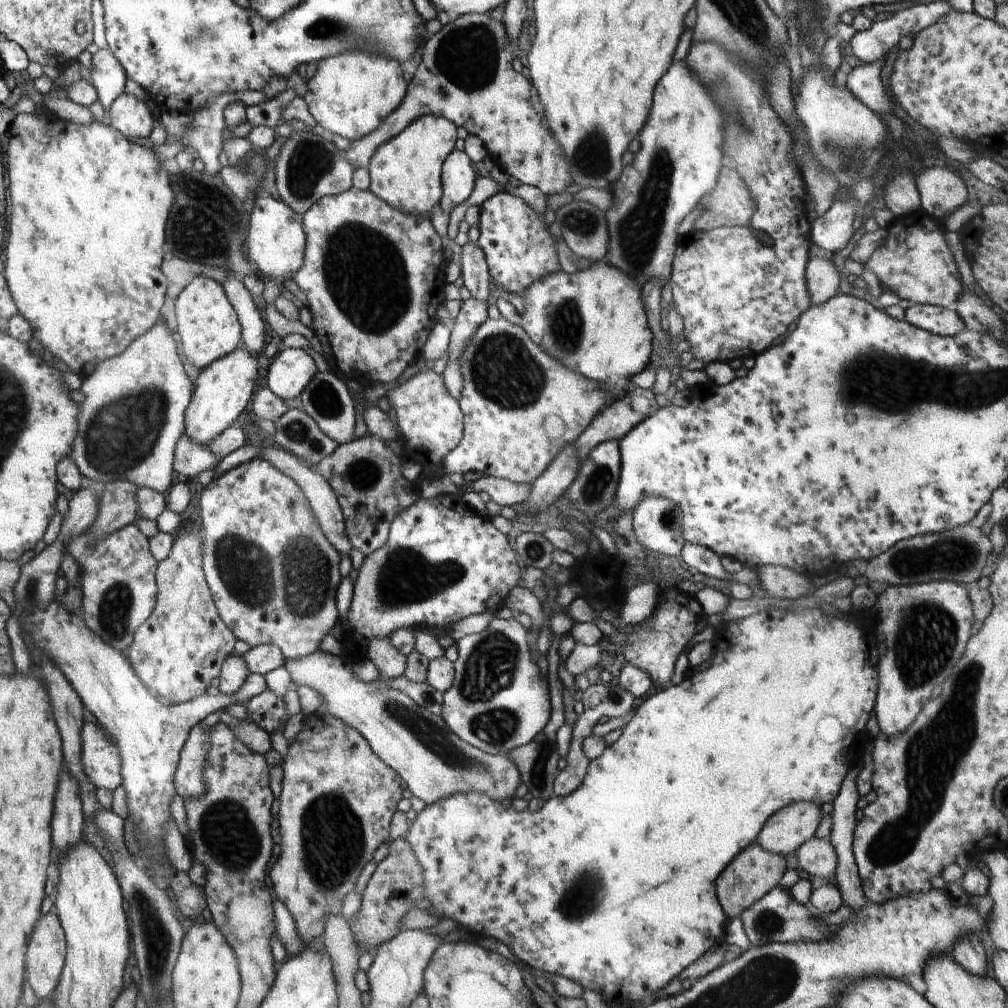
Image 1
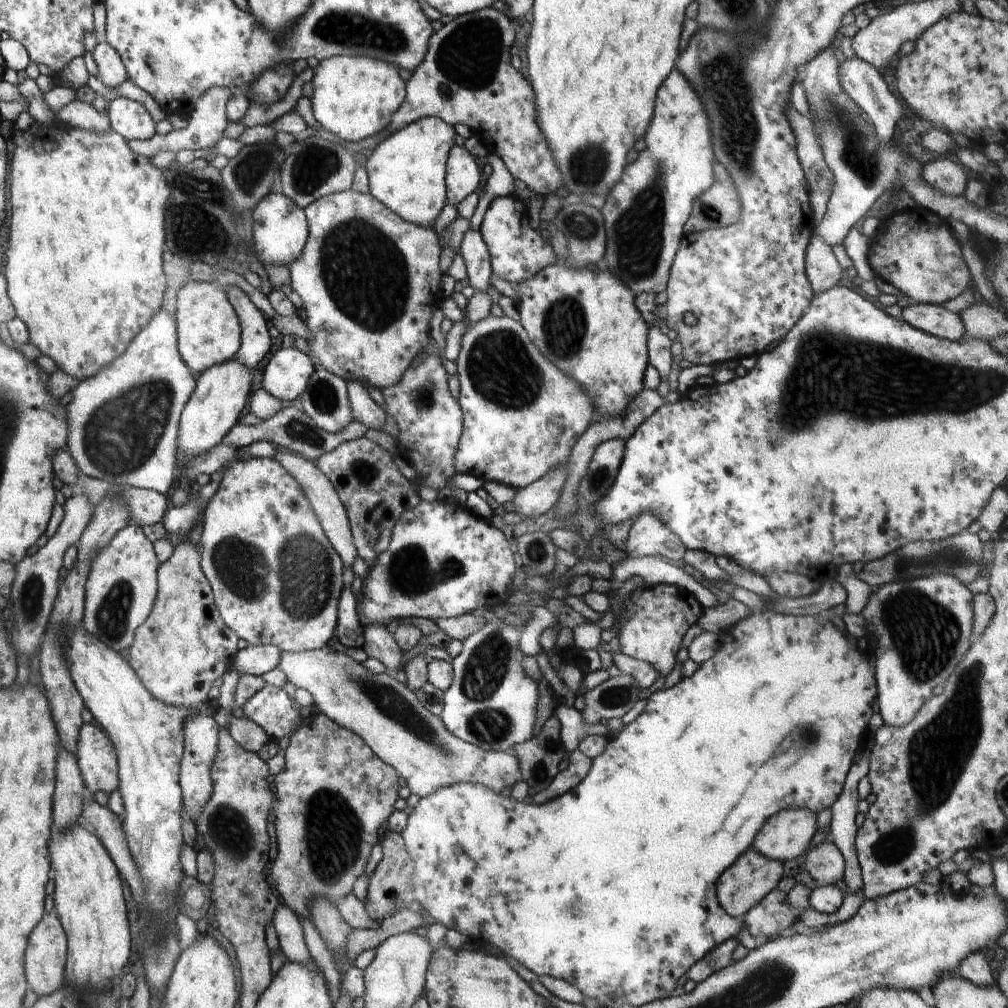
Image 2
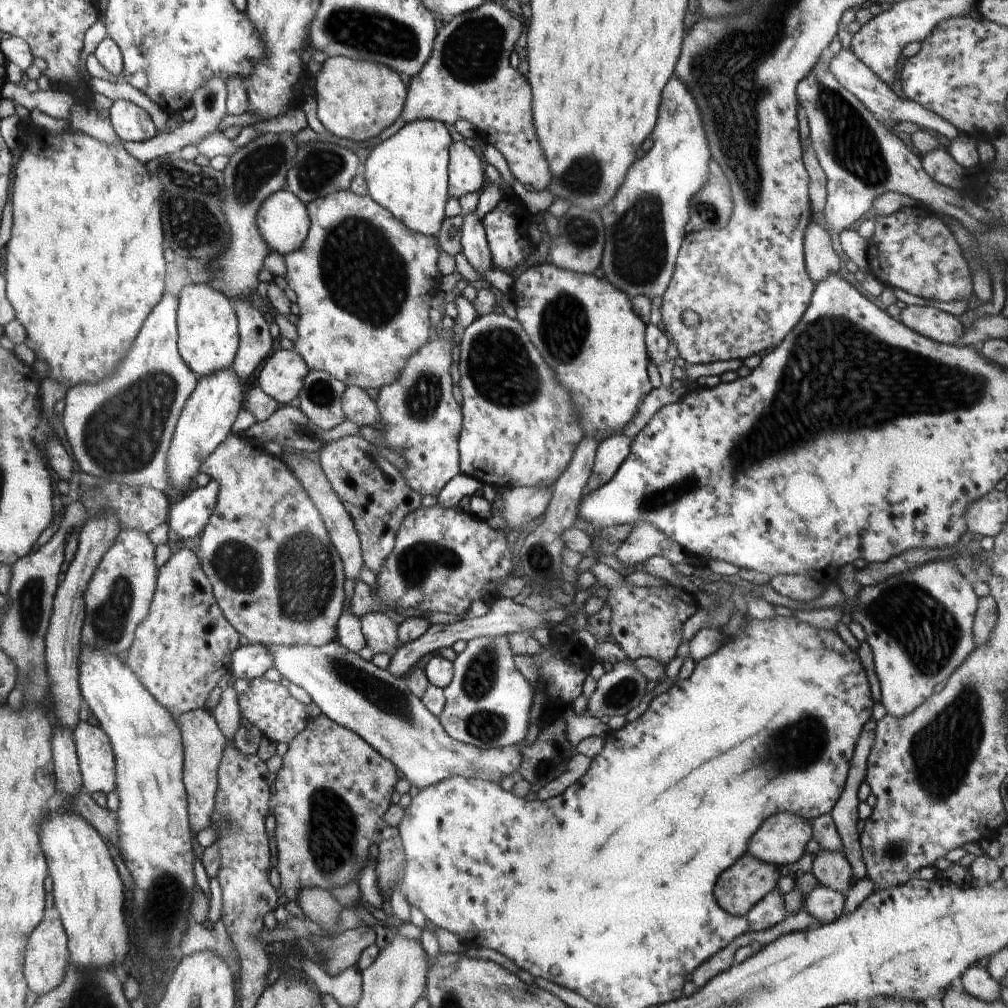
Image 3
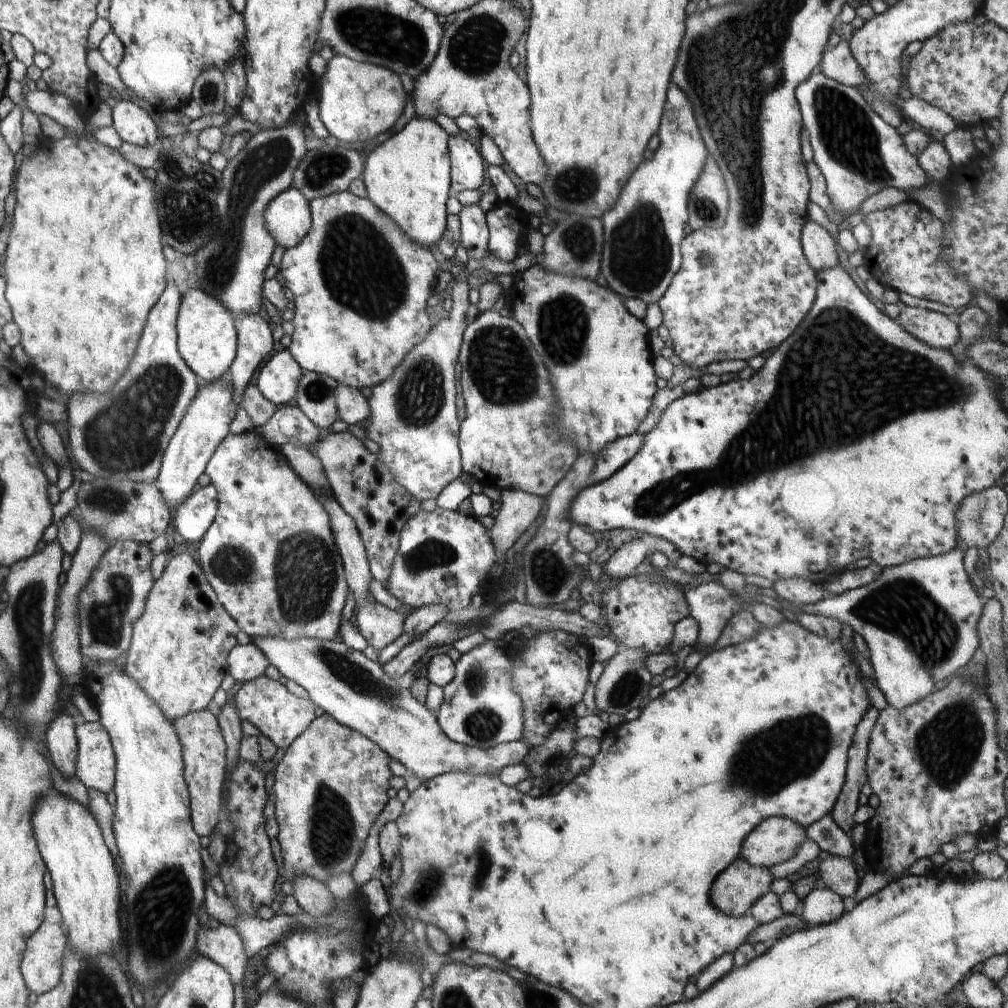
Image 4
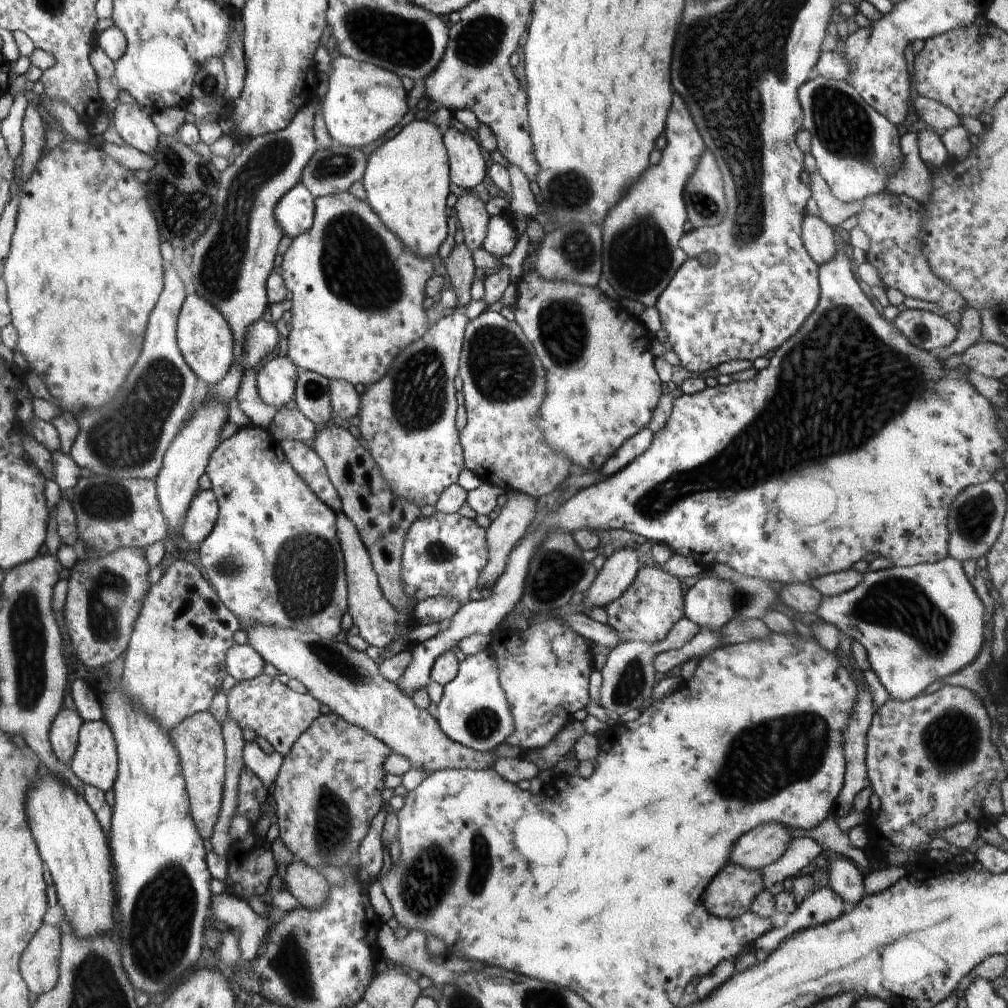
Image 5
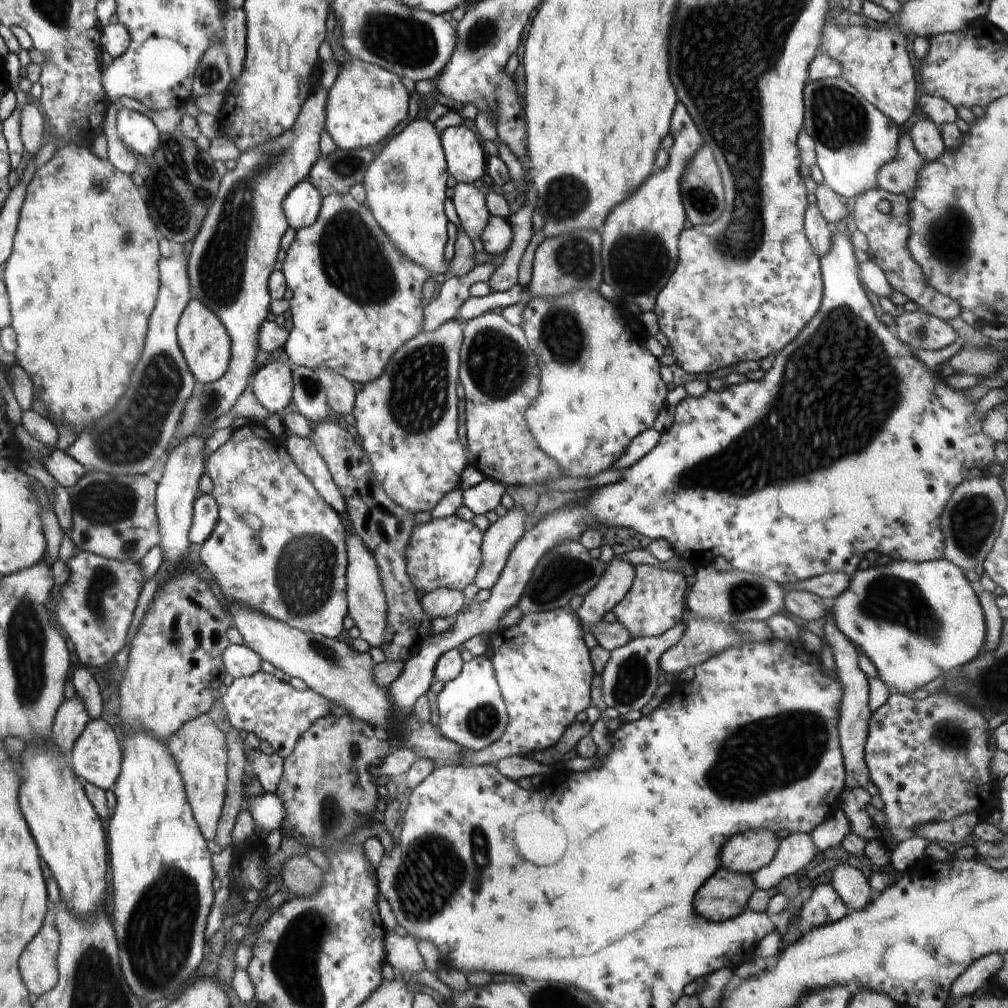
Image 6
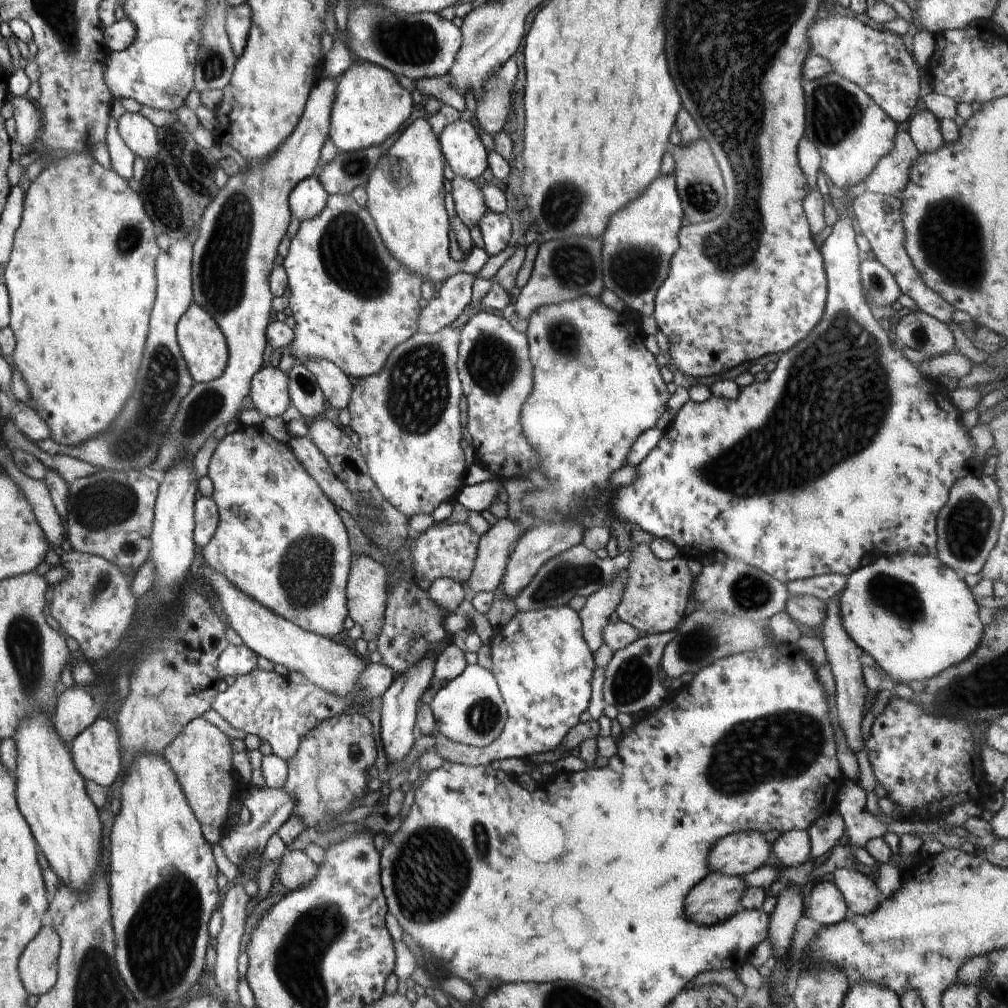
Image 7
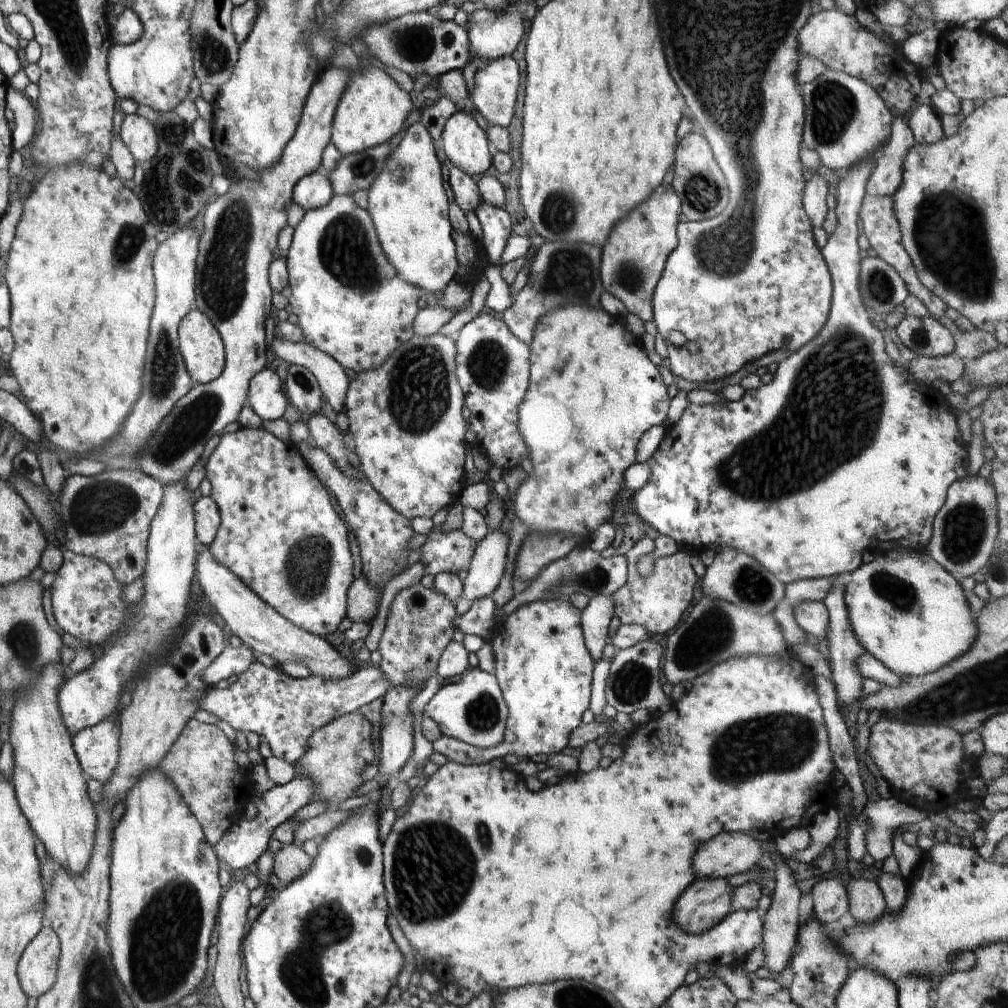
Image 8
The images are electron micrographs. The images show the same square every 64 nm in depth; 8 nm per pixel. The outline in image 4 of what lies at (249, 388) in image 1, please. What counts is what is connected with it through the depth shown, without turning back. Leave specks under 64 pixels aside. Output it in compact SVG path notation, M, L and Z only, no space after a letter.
M227 375L217 378L216 380L207 382L206 385L201 386L190 401L176 432L169 440L168 446L164 451L161 467L159 470L158 478L156 479L155 486L163 494L164 500L174 509L180 505L181 502L190 496L194 484L197 483L200 475L205 472L206 465L216 450L216 447L226 438L229 433L230 423L236 416L238 406L232 401L233 383Z

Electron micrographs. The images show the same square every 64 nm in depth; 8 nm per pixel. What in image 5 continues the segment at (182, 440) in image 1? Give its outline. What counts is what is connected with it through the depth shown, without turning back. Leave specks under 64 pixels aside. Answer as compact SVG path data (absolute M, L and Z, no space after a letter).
M248 424L219 442L205 473L212 483L219 515L198 552L204 576L244 627L280 627L334 639L348 608L345 558L337 537L336 512L324 504L288 462L281 443L266 429Z

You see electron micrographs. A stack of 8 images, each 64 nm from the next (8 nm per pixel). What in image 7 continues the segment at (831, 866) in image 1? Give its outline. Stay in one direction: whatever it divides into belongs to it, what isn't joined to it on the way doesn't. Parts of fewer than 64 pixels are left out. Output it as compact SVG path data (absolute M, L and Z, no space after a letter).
M844 867L837 868L833 874L834 884L840 889L852 914L870 914L879 905L879 894L874 878L854 868Z

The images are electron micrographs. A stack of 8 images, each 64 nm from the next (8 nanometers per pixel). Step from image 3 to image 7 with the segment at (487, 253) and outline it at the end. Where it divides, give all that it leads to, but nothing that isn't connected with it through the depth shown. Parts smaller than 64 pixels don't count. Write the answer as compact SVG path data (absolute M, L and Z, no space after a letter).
M455 175L451 184L453 185L451 193L457 216L469 230L473 226L478 226L480 219L487 211L481 189L473 181L457 175Z

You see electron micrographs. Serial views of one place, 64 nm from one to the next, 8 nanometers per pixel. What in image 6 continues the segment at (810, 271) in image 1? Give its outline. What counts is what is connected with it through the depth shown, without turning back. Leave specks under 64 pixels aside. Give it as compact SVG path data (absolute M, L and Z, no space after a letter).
M817 204L807 205L804 217L804 232L812 250L822 258L831 248L833 235L828 231L827 220L820 214Z

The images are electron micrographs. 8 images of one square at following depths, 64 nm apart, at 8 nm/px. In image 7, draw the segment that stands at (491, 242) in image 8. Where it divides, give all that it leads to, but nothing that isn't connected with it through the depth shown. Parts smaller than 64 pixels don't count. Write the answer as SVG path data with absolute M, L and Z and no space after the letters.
M487 210L478 224L488 256L494 256L512 244L511 223L506 213Z

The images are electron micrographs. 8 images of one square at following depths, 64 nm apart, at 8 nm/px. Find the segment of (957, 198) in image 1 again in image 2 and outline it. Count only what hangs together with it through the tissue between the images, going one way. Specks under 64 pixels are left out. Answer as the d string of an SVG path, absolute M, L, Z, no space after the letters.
M947 158L922 166L921 177L930 188L947 197L962 196L968 182L966 172Z

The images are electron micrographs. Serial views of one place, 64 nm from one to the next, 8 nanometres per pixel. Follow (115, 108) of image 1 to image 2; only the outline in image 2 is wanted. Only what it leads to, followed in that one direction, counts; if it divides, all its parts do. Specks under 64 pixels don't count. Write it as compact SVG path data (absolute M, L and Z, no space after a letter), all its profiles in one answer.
M127 97L110 100L106 108L111 128L126 140L145 141L155 135L155 122L146 107Z

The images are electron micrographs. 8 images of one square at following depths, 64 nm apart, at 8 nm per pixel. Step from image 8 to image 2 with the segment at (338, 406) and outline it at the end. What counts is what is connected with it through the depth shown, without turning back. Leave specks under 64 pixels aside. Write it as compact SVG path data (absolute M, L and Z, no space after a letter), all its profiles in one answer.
M348 381L347 391L354 418L364 424L367 429L384 431L388 414L370 398L367 388L359 382Z

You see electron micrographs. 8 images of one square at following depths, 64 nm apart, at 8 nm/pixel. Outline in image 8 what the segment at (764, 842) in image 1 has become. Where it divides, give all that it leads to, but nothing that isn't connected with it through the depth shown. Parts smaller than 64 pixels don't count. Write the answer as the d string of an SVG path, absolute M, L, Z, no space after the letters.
M720 833L696 851L696 879L729 878L750 871L762 858L760 841L746 833Z

